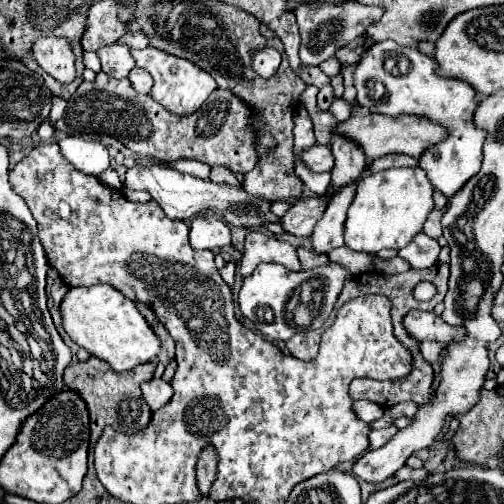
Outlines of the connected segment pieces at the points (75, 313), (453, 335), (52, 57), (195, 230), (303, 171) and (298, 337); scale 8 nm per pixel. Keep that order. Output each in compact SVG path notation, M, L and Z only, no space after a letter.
M109 284L91 288L69 288L59 310L63 316L63 326L71 340L93 356L109 362L115 372L125 372L139 364L153 362L155 356L161 352L161 338L141 316L135 302Z
M409 310L403 318L403 326L417 342L439 342L443 348L465 338L465 330L461 326L447 324L435 312Z
M37 38L31 46L31 54L35 62L61 84L75 80L75 54L67 38Z
M201 216L191 222L189 239L195 249L217 250L231 244L231 232L215 216Z
M295 160L295 174L303 180L303 184L311 190L311 192L315 192L317 196L323 196L325 192L327 192L327 188L329 188L329 182L331 182L331 174L315 174L315 172L311 172L311 170L307 170L305 166L303 166L303 162L299 162L299 160Z
M321 330L299 332L299 334L295 334L295 336L287 342L287 348L289 348L289 352L291 352L295 358L313 360L313 358L317 356L319 336L321 336Z

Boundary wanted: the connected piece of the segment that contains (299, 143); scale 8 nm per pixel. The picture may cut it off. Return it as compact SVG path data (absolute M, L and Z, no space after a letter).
M303 106L297 108L293 120L295 120L295 130L293 130L293 134L295 134L295 156L299 156L299 152L303 148L309 148L315 144L313 122L311 122L311 118Z

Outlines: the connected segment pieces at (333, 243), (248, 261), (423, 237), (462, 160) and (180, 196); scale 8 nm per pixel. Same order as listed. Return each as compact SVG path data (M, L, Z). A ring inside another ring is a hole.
M357 182L345 184L329 200L325 214L317 222L315 232L313 232L313 250L315 252L327 254L331 248L343 246L343 222L345 222L349 204L355 198L355 190L357 190Z
M249 232L245 238L245 252L241 260L241 276L249 276L259 264L263 262L277 262L289 270L301 270L301 262L297 258L295 246L289 242L277 240L271 234L263 232Z
M419 232L405 248L399 250L399 256L411 264L413 270L431 268L437 264L441 246L435 238L429 238L425 232Z
M393 40L375 42L371 48L367 48L355 66L353 78L357 88L357 102L369 112L379 112L387 116L417 114L417 116L427 116L451 128L447 140L435 144L419 158L419 166L427 172L431 184L447 198L455 196L479 172L479 152L485 140L485 132L475 128L473 124L473 112L477 108L475 102L477 92L467 82L437 76L433 58L421 54L417 48L395 44ZM397 54L403 54L409 60L409 68L405 74L395 76L385 70L385 60Z
M153 164L153 166L133 166L125 174L125 188L131 190L145 190L151 194L151 198L165 210L169 218L187 220L199 212L211 210L215 216L225 220L231 226L237 228L259 228L267 224L279 222L279 216L271 212L271 202L265 198L249 196L243 188L231 186L231 184L217 184L211 180L195 178L189 174L179 174L177 170L169 168L167 164Z

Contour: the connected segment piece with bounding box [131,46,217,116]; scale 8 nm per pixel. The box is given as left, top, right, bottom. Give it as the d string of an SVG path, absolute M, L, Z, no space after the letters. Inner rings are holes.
M147 46L145 50L131 50L131 54L135 56L135 62L139 68L145 68L147 72L151 72L151 76L155 80L151 96L155 98L155 102L159 102L169 112L175 112L179 116L187 116L187 114L195 112L213 90L217 90L215 78L211 78L209 72L201 70L199 66L195 66L189 60L165 54L157 48L151 48L151 46Z

